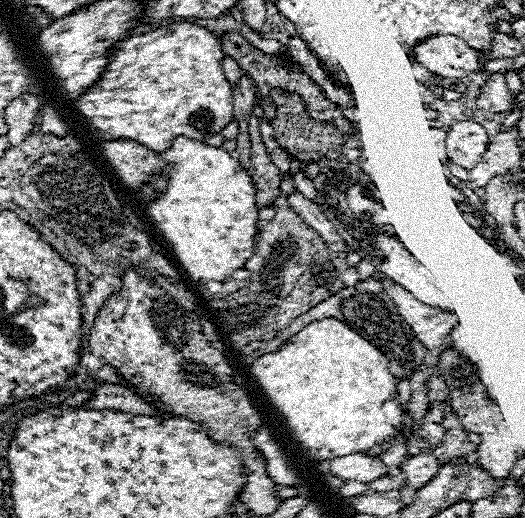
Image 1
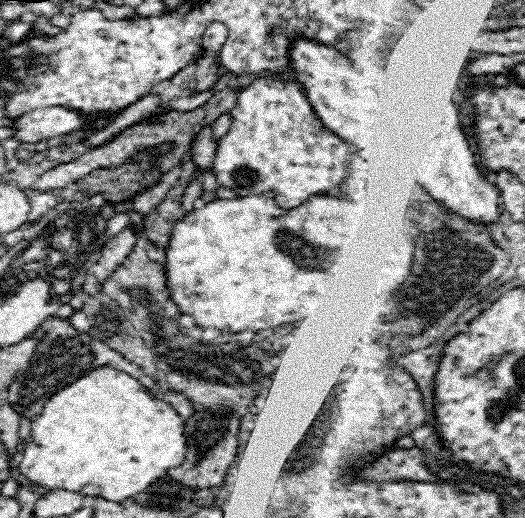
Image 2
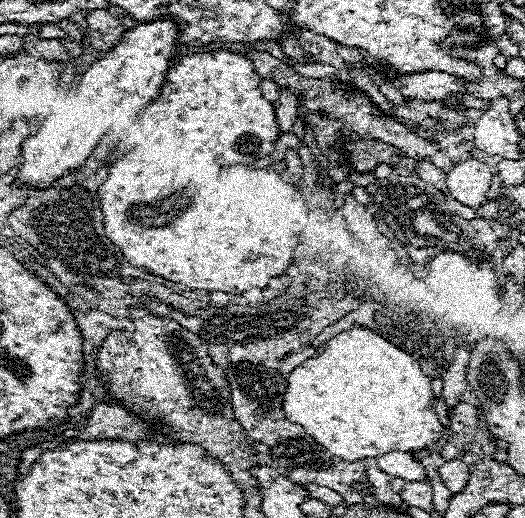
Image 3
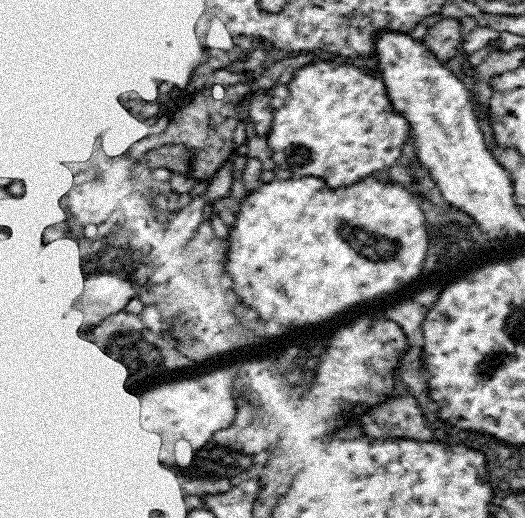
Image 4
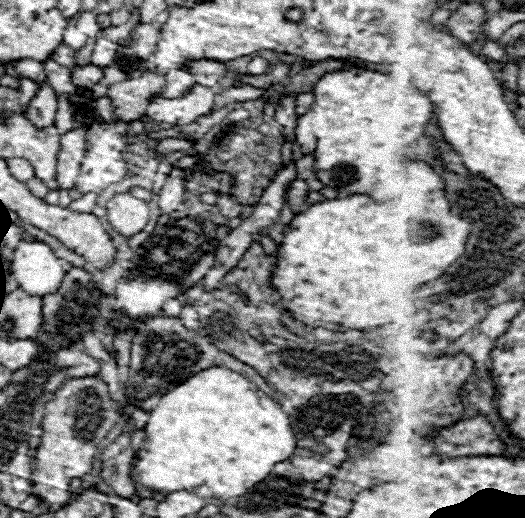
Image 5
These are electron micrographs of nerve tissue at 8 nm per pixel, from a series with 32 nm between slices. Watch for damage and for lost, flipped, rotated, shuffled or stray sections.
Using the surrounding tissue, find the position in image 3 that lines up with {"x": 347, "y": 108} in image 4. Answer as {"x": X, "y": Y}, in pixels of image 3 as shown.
{"x": 201, "y": 96}

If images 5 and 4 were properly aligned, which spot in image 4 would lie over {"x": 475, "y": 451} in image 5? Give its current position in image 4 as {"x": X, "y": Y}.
{"x": 404, "y": 434}

